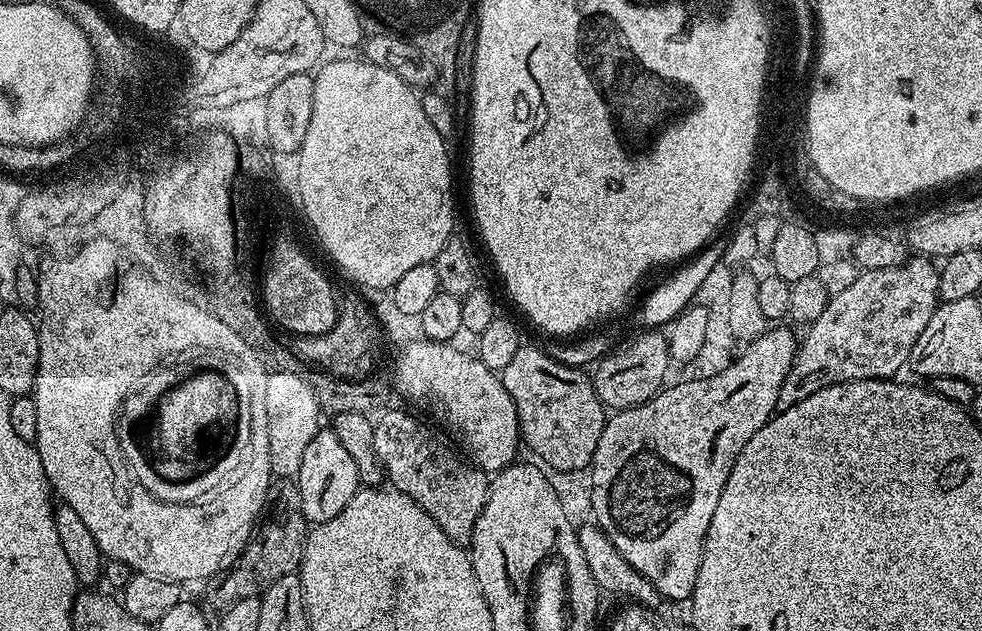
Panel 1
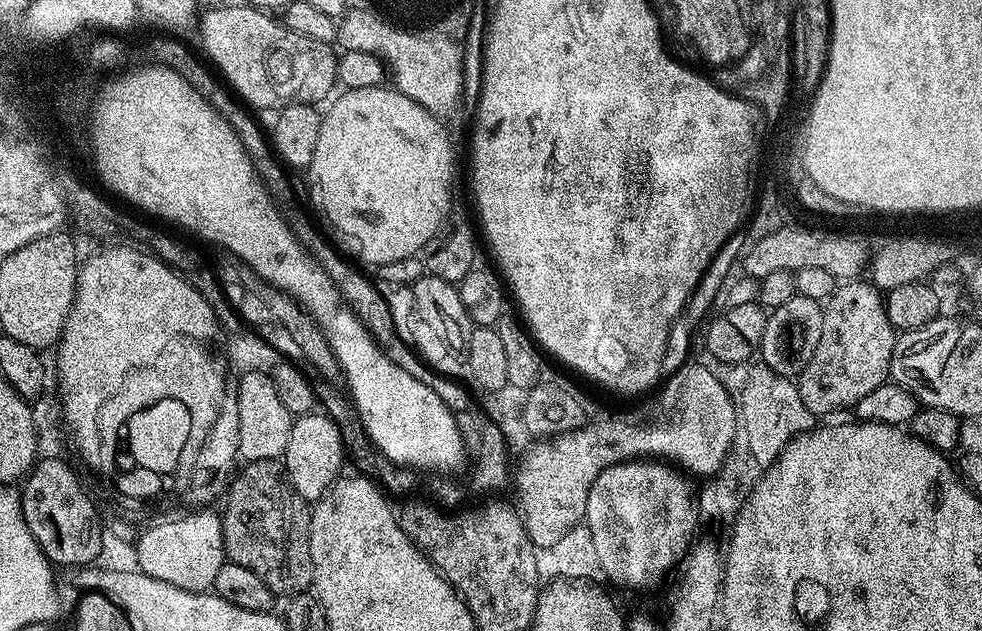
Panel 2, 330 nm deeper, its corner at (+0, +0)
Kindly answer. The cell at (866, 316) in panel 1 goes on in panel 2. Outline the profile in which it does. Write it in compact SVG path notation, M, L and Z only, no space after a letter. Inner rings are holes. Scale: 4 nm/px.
M841 283L823 305L822 338L818 338L818 350L814 350L814 358L810 358L798 377L802 402L806 402L806 410L810 410L813 417L828 416L831 412L842 411L843 408L855 409L860 399L889 379L892 351L898 332L887 317L882 292L871 283L860 283Z

